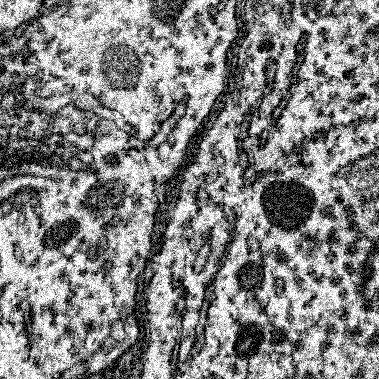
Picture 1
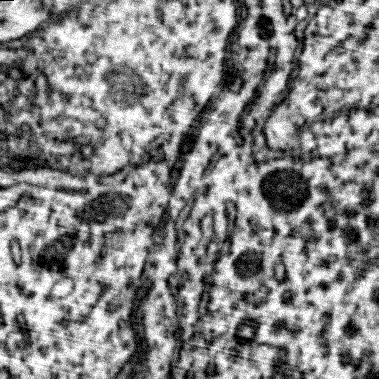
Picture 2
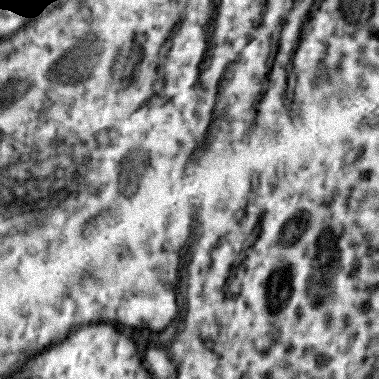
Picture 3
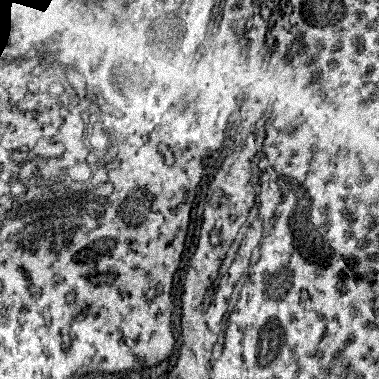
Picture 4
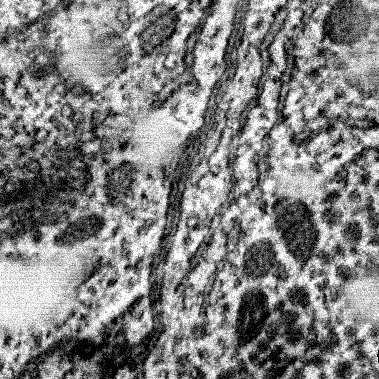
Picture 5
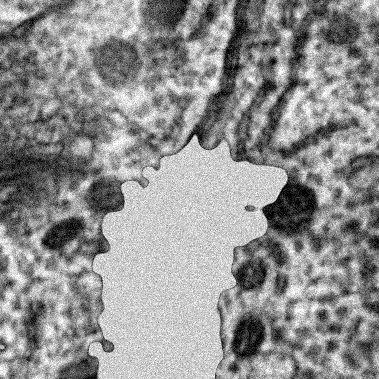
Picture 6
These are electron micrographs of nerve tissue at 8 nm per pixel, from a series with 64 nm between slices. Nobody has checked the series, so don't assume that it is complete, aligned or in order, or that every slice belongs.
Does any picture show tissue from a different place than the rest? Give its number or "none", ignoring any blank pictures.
none

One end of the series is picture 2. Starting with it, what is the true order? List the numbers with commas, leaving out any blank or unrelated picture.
2, 1, 6, 4, 5, 3

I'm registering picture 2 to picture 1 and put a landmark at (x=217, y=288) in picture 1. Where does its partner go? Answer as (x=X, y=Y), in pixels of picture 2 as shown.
(x=216, y=275)

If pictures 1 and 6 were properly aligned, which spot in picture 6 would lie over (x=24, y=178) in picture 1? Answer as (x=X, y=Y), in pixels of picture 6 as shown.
(x=24, y=178)

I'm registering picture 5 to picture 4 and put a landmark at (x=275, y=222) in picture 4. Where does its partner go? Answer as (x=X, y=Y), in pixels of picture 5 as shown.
(x=254, y=203)

